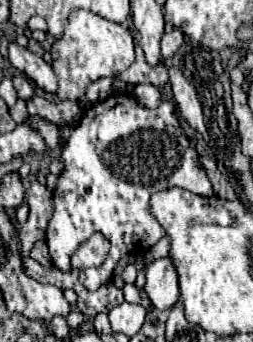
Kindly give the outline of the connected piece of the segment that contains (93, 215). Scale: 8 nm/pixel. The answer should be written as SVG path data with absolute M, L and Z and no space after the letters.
M114 93L82 115L80 125L62 149L64 171L54 189L54 213L46 229L46 245L54 267L66 273L72 271L70 257L92 233L102 233L110 241L106 261L100 267L82 269L80 273L80 283L90 291L112 281L114 267L122 255L144 255L166 235L150 213L150 197L154 193L182 187L196 195L212 195L212 183L198 161L198 151L180 127L174 111L176 105L172 101L148 109L138 105L128 93Z

